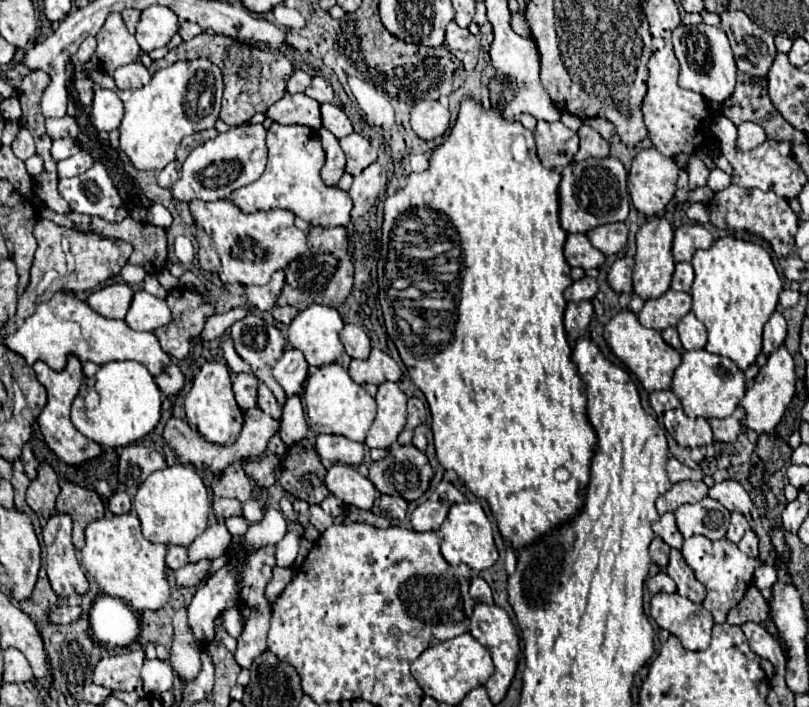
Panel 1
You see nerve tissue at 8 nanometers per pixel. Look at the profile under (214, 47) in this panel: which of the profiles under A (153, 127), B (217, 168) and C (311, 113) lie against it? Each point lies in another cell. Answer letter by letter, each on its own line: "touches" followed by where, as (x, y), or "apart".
A: touches (209, 61)
B: touches (239, 124)
C: touches (275, 102)

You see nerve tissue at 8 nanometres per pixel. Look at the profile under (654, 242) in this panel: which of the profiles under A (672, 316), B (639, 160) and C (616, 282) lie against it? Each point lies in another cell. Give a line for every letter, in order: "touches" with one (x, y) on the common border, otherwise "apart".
A: touches (659, 296)
B: touches (654, 215)
C: touches (632, 274)

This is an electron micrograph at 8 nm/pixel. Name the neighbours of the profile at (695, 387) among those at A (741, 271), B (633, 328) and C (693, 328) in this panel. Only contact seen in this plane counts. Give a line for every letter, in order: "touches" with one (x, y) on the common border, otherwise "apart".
A: touches (725, 357)
B: touches (675, 370)
C: touches (693, 349)

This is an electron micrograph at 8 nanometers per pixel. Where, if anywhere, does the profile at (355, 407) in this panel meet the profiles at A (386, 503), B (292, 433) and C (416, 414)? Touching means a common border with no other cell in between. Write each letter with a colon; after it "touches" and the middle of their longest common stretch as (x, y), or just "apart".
A: apart
B: touches (304, 412)
C: apart

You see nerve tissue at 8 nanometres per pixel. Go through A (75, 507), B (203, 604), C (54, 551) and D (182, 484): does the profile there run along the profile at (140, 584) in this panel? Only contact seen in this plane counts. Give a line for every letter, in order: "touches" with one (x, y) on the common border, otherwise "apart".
A: touches (84, 532)
B: apart
C: touches (80, 565)
D: touches (143, 534)

